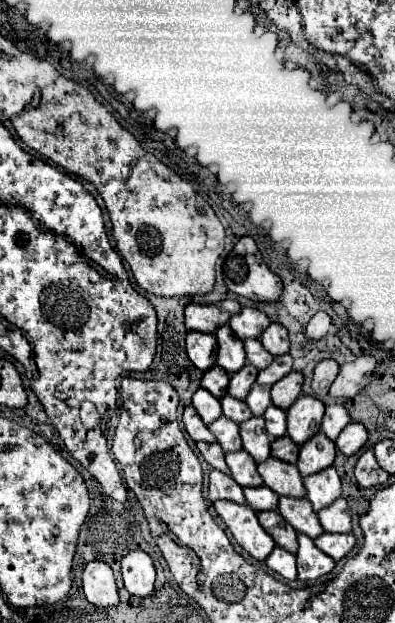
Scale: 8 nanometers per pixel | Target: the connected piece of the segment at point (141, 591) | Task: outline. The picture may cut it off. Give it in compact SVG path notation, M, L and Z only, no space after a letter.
M131 551L121 559L125 589L135 597L149 597L155 583L155 567L145 551Z

